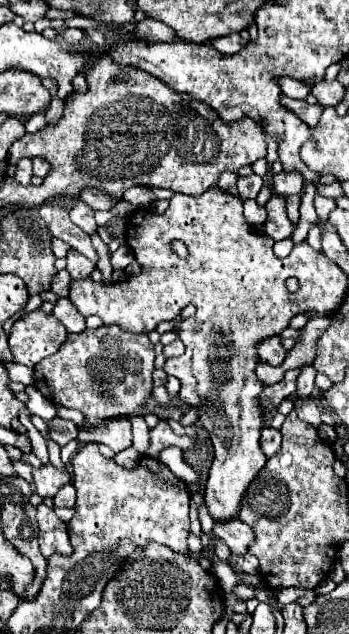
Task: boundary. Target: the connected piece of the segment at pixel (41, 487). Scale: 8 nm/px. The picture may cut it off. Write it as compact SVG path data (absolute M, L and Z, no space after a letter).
M45 464L43 468L39 468L39 470L33 470L33 484L35 484L35 492L41 496L41 498L53 498L57 492L59 492L59 488L63 486L63 484L67 484L67 480L71 480L69 478L69 472L65 470L65 472L61 472L61 470L57 470L57 468L53 468L51 464Z

